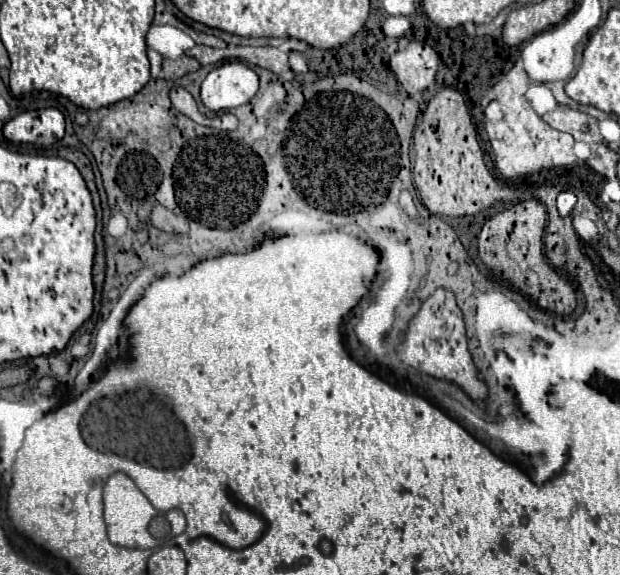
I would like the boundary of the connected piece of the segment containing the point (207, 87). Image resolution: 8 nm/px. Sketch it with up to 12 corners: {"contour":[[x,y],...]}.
{"contour":[[239,61],[215,67],[201,83],[209,111],[245,105],[257,73]]}

